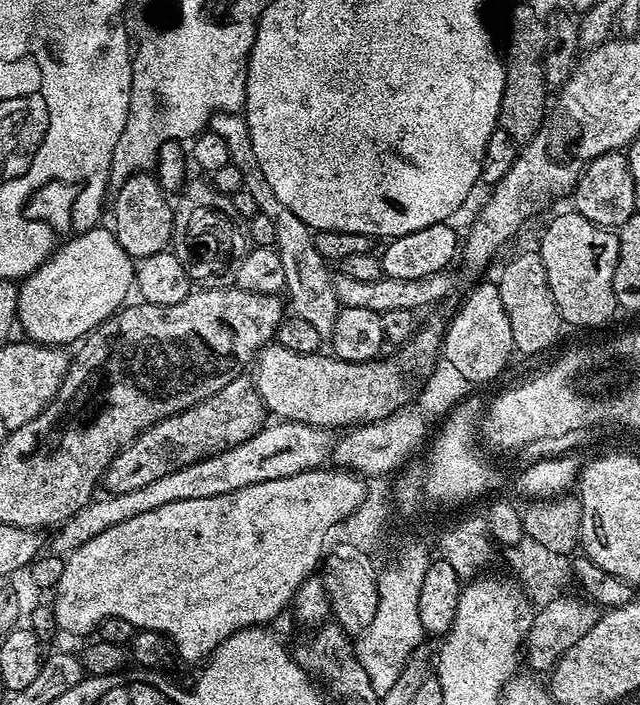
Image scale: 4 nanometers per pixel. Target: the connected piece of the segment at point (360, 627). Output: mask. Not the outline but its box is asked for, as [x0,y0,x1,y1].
[322,545,378,638]

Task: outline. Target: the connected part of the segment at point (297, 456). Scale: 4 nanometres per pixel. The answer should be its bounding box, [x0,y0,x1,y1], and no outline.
[50,422,334,554]

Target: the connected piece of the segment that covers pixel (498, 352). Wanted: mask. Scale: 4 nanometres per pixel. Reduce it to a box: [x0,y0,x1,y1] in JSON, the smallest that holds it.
[443,283,514,384]

